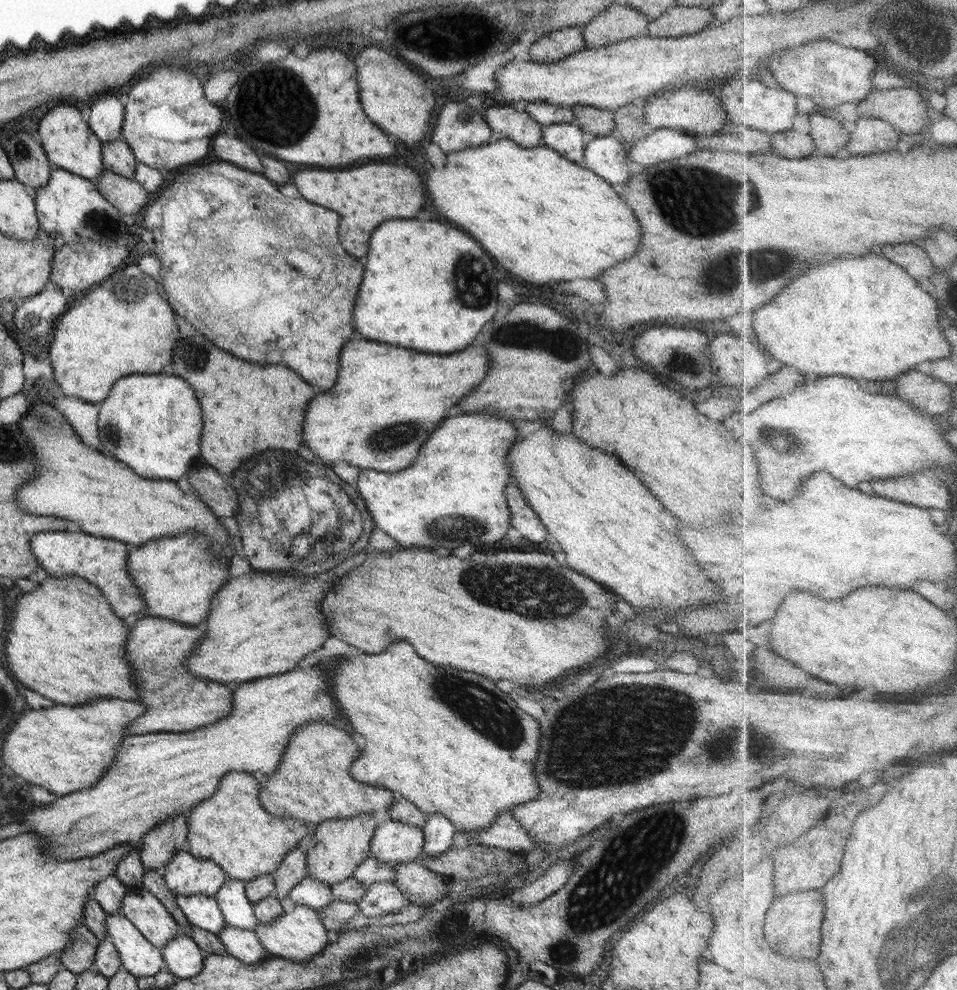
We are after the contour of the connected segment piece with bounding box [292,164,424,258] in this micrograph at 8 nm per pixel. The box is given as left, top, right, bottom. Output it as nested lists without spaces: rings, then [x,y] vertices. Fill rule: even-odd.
[[[366,164],[348,170],[300,170],[292,180],[308,202],[340,214],[340,242],[356,258],[366,256],[368,238],[380,222],[390,218],[416,218],[424,204],[422,178],[408,166]]]

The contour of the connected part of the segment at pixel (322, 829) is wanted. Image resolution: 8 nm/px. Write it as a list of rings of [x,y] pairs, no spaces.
[[[360,814],[352,818],[322,821],[318,823],[309,850],[306,852],[308,876],[326,885],[342,883],[353,878],[353,871],[361,862],[372,856],[370,852],[371,838],[376,826],[375,815]]]

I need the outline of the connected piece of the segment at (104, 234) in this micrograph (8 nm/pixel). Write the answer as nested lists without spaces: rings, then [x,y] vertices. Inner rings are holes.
[[[52,166],[48,183],[32,192],[40,229],[44,229],[50,240],[62,236],[64,244],[74,244],[83,239],[100,243],[122,238],[120,232],[126,228],[122,224],[122,214],[96,190],[93,181]]]

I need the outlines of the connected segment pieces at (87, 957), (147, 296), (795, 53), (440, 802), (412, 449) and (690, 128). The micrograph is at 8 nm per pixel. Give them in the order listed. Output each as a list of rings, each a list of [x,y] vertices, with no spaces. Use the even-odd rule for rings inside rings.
[[[83,922],[72,929],[71,936],[68,948],[58,954],[63,968],[74,974],[94,969],[95,954],[100,943],[98,938]]]
[[[132,264],[132,266],[124,268],[124,270],[114,271],[111,278],[110,284],[106,281],[104,284],[100,284],[98,288],[90,290],[90,292],[86,293],[86,296],[84,295],[82,300],[74,302],[74,304],[70,306],[70,310],[60,316],[48,342],[49,359],[50,362],[52,362],[53,376],[56,376],[54,380],[60,384],[60,388],[64,390],[66,396],[76,396],[76,398],[82,398],[82,400],[92,402],[92,404],[106,400],[106,398],[108,398],[108,392],[110,392],[110,388],[112,388],[112,384],[114,384],[118,378],[122,378],[122,376],[128,376],[128,374],[142,374],[142,372],[144,372],[144,374],[160,374],[160,372],[164,370],[164,366],[172,362],[172,346],[176,344],[176,338],[178,338],[178,328],[176,328],[174,320],[172,320],[172,308],[170,308],[170,303],[166,302],[164,298],[160,298],[158,290],[156,290],[156,284],[158,284],[160,280],[156,280],[152,278],[152,276],[146,276],[144,272],[140,272],[136,264]]]
[[[826,39],[822,42],[810,42],[808,46],[790,50],[786,54],[776,54],[772,58],[772,70],[780,84],[786,90],[792,90],[798,96],[814,98],[816,102],[828,108],[836,108],[844,102],[860,102],[872,96],[874,87],[874,72],[878,70],[878,60],[866,50],[848,48],[836,41]],[[824,80],[824,90],[822,90]]]
[[[394,642],[392,646],[388,646],[388,650],[384,650],[384,654],[363,653],[342,657],[341,660],[336,662],[334,670],[330,670],[329,688],[334,701],[340,708],[340,712],[346,716],[346,720],[352,724],[354,732],[358,734],[358,736],[354,736],[354,739],[366,742],[366,744],[358,744],[360,748],[359,758],[356,758],[356,761],[351,766],[351,776],[358,782],[398,792],[400,796],[412,802],[426,815],[442,814],[444,817],[448,817],[448,820],[452,821],[456,830],[460,832],[486,829],[496,821],[496,815],[500,812],[511,812],[514,807],[538,798],[541,787],[538,784],[538,780],[536,780],[536,776],[534,776],[534,760],[538,756],[538,746],[540,746],[540,730],[538,730],[540,726],[538,726],[538,722],[532,716],[522,712],[508,694],[500,692],[494,686],[494,682],[490,682],[488,678],[484,678],[480,674],[466,672],[466,670],[456,670],[456,678],[454,678],[454,670],[452,668],[436,668],[436,666],[424,662],[424,658],[420,658],[414,652],[412,644]]]
[[[352,340],[340,352],[340,374],[332,390],[314,396],[306,406],[304,444],[326,464],[346,462],[350,466],[358,466],[364,470],[370,468],[384,472],[404,470],[414,462],[420,446],[426,442],[434,426],[442,418],[446,418],[448,410],[457,408],[460,403],[458,400],[480,386],[480,381],[484,381],[484,375],[488,373],[488,367],[490,358],[482,346],[466,348],[458,354],[432,356],[404,350],[400,346]]]
[[[680,88],[680,90],[662,92],[662,96],[654,96],[650,102],[643,106],[647,124],[655,129],[670,129],[683,132],[688,136],[702,136],[702,134],[714,134],[718,128],[726,122],[726,112],[720,106],[718,98],[710,94],[708,90],[698,88]]]

